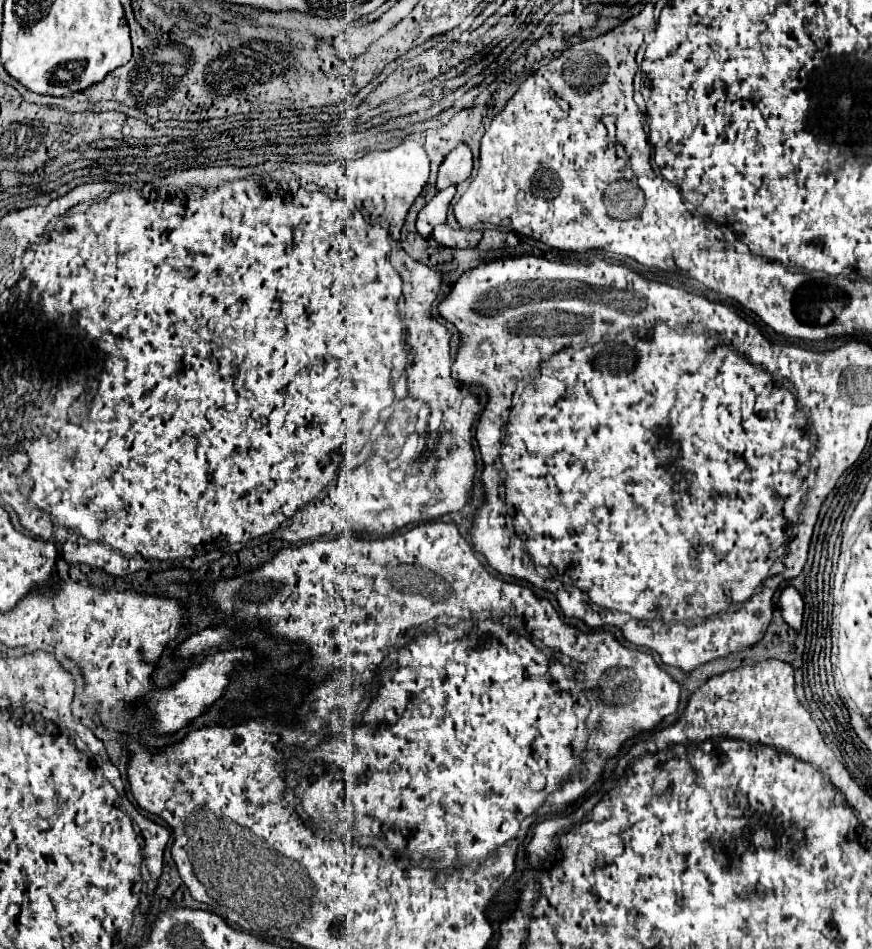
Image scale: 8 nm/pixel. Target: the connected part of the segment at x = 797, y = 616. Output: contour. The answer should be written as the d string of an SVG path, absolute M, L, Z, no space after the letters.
M793 585L783 589L779 605L781 605L781 611L783 611L783 619L795 631L799 631L801 629L801 619L803 619L803 597L799 597L799 591Z

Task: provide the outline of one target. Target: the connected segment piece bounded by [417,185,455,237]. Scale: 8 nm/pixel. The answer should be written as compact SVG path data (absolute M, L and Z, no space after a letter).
M449 185L447 189L435 193L433 199L431 199L429 203L425 203L425 207L419 211L417 231L419 231L423 237L429 237L431 231L433 231L433 227L445 221L447 207L449 207L453 195L455 195L455 185Z

